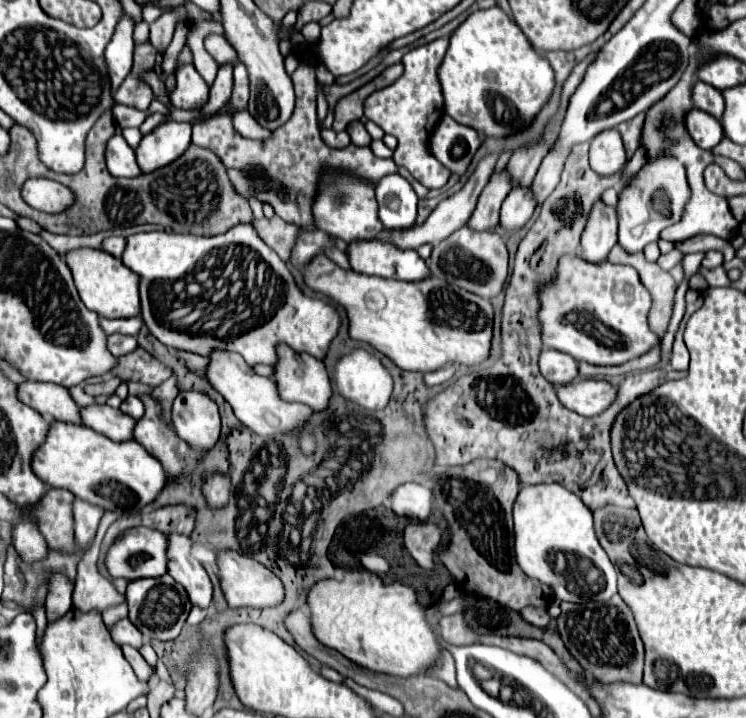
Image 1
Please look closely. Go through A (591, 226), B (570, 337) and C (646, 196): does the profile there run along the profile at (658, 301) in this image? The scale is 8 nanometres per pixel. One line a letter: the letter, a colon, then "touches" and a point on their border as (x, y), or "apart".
A: touches (609, 251)
B: touches (645, 289)
C: touches (628, 251)

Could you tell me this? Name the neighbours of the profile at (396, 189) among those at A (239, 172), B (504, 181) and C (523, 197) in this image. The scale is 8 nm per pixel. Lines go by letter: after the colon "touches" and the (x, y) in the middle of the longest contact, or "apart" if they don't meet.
A: touches (385, 175)
B: apart
C: apart

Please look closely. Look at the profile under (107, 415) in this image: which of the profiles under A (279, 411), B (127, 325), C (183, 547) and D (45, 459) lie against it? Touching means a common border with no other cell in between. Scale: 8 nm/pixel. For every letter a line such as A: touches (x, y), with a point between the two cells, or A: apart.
A: apart
B: apart
C: apart
D: touches (104, 435)

